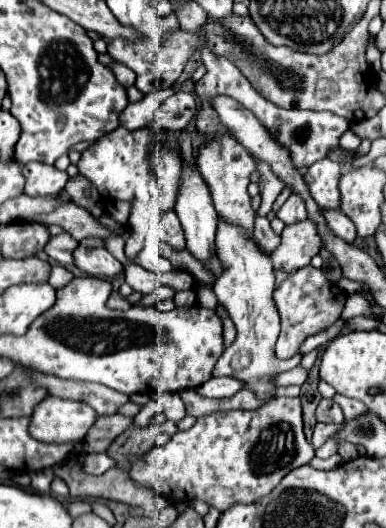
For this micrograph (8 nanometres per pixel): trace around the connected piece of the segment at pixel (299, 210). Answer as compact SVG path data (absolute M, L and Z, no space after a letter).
M290 195L290 197L286 199L286 203L280 207L280 211L276 213L276 217L282 219L286 225L304 221L304 219L308 217L306 201L304 201L300 195Z

